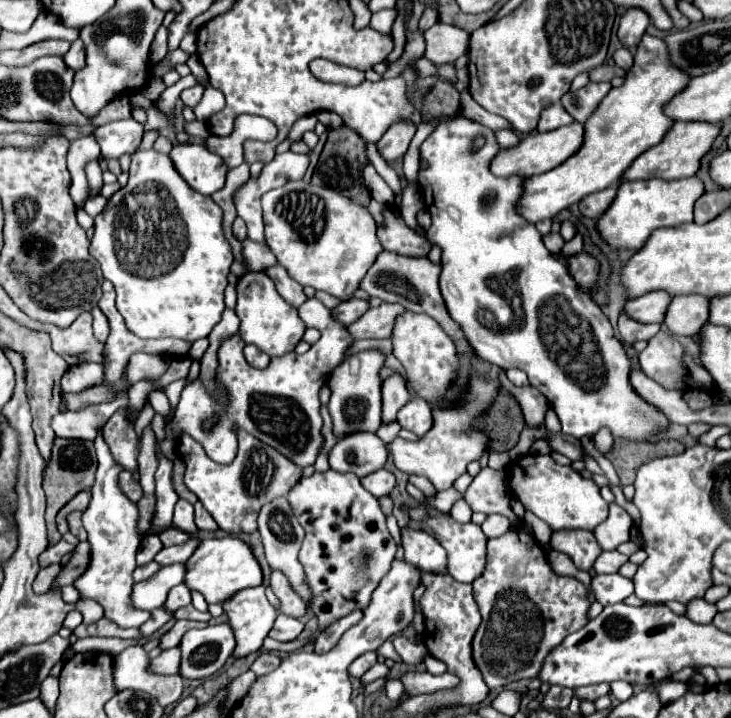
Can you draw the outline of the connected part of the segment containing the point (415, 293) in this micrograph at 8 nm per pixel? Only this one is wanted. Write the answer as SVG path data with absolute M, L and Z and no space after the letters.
M381 251L377 261L373 263L373 267L363 277L361 289L367 291L371 297L379 297L381 301L401 303L405 309L409 309L413 313L425 313L425 315L437 319L439 325L445 329L445 333L449 333L449 337L457 345L457 353L461 357L471 359L473 347L469 345L469 341L465 341L465 337L461 337L461 329L457 329L457 323L449 317L449 311L445 309L445 301L439 293L439 283L437 283L439 273L441 273L441 267L431 263L427 257L405 257L405 255Z

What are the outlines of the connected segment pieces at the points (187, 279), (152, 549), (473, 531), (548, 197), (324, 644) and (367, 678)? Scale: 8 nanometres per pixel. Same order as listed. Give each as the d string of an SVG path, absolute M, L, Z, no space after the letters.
M123 119L97 127L93 133L105 159L117 159L123 153L133 153L133 157L129 183L119 189L107 201L101 215L95 217L95 233L89 253L99 261L103 277L113 283L117 291L117 309L131 333L141 339L175 337L193 343L201 337L207 337L221 321L221 313L225 309L223 291L227 287L227 273L233 263L233 255L221 229L221 209L213 203L213 199L185 185L169 155L161 155L155 149L135 153L143 131L143 123L135 119Z
M147 535L143 537L141 545L139 545L139 551L137 551L137 565L145 565L149 561L153 561L153 557L161 551L161 541L157 535Z
M451 515L429 517L421 525L427 533L437 533L439 543L449 551L449 575L457 581L473 583L485 565L487 537L475 523L457 523Z
M645 33L635 47L635 65L627 73L625 83L611 89L595 113L585 121L585 137L579 153L573 153L573 157L547 173L529 177L523 183L523 193L517 201L517 213L521 213L529 223L553 219L559 211L579 203L585 195L603 191L617 183L633 159L657 145L671 129L673 121L663 115L661 107L675 93L685 89L687 81L689 77L669 63L663 41Z
M353 611L353 613L349 613L347 617L343 617L343 619L339 619L337 623L333 623L329 629L321 631L321 633L317 635L317 639L315 639L315 651L317 651L317 653L325 653L325 651L333 649L333 647L337 645L337 641L343 637L343 633L345 633L347 629L351 629L353 625L357 625L357 621L361 621L361 617L363 617L361 611Z
M375 663L375 665L361 677L361 683L367 685L367 683L371 683L371 681L375 681L375 679L379 679L379 677L387 677L387 675L389 675L389 667L387 667L385 663Z

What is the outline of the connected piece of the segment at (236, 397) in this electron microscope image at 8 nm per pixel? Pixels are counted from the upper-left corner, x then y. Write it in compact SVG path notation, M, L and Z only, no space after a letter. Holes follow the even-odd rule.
M315 297L307 299L299 307L299 316L307 325L321 331L321 337L305 355L297 353L285 353L281 357L273 357L271 363L265 369L249 367L243 357L245 343L239 335L233 335L223 341L219 349L219 369L217 375L221 383L229 389L231 401L225 409L221 409L217 403L209 401L209 393L199 381L193 381L187 385L181 393L181 401L177 405L175 417L165 427L165 439L179 439L181 433L189 433L189 437L197 439L197 443L203 445L207 455L221 464L229 464L236 457L238 449L237 435L233 433L229 423L237 423L241 429L263 441L265 445L277 449L283 457L289 457L295 465L305 469L307 465L313 465L317 455L323 447L323 419L319 413L319 389L327 381L329 373L343 361L347 347L351 345L351 335L347 333L345 325L335 321L331 317L331 311L323 307L321 301ZM213 413L219 413L219 425L213 429L213 433L205 435L201 431L201 421L211 417Z

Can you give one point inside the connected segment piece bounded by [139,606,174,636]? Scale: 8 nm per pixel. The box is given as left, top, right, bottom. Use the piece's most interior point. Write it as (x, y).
(159, 617)

